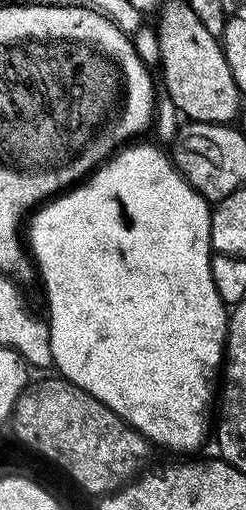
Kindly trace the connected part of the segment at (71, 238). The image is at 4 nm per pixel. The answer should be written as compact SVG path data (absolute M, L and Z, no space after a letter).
M142 142L134 143L132 146L126 146L116 154L109 157L96 172L92 173L84 182L52 197L48 202L40 205L28 217L27 220L27 248L31 253L32 263L35 265L36 275L41 275L41 284L45 287L45 304L49 307L49 314L47 314L47 321L50 328L50 346L51 354L53 355L54 369L61 372L60 375L71 381L75 386L79 386L83 390L87 390L87 394L91 394L95 398L99 398L99 402L106 404L111 410L115 410L115 414L119 414L125 419L129 425L136 430L142 432L146 440L152 442L154 445L162 444L165 448L174 448L177 452L193 452L205 440L205 431L210 431L211 416L209 420L209 407L214 407L215 404L215 388L213 392L213 383L216 382L217 376L219 380L219 373L223 368L223 357L225 355L225 333L229 331L229 317L227 315L227 305L219 298L219 294L215 290L215 282L211 278L211 266L209 261L211 259L211 249L209 247L209 214L211 211L210 201L201 196L188 184L181 175L178 174L177 168L173 165L172 159L168 155L165 156L153 144L141 144Z

